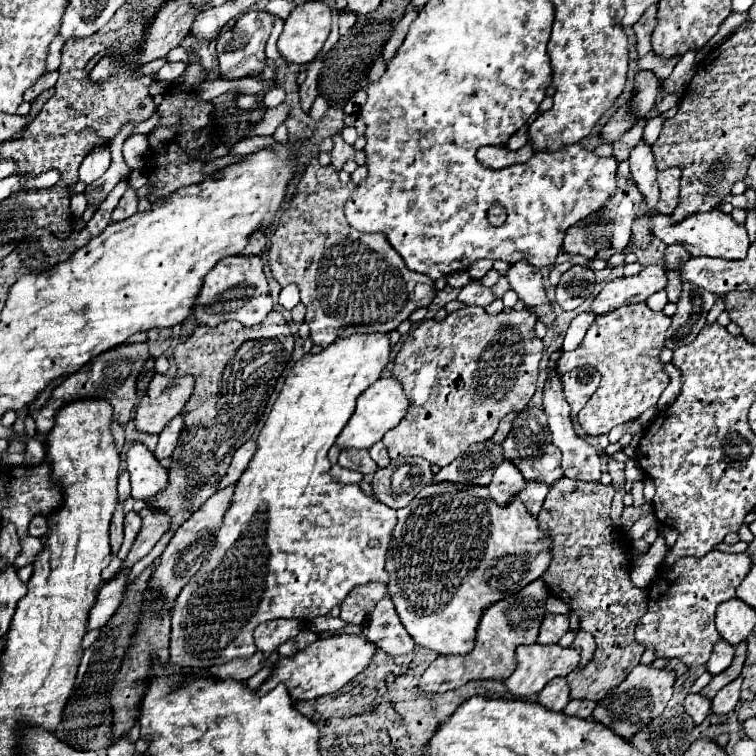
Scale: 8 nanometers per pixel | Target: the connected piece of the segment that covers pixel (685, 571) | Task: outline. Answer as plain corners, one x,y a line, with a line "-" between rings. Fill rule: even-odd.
712,550
702,558
680,558
670,566
660,566
658,576
646,588
648,610
636,624
636,642
652,648
658,658
680,660
688,668
704,666
712,648
720,642
720,634
714,626
716,608
736,596
736,586
750,568
752,556
748,552
728,554
720,550

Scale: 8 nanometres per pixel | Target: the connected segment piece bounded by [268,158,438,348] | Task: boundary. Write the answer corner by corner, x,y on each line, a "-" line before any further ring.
314,158
296,188
298,190
288,210
282,214
278,228
270,238
268,262
280,286
290,282
298,284
302,302
306,304
306,322
310,326
310,338
314,344
324,348
330,346
334,338
346,334
390,332
398,328
398,324
406,320
416,308
428,306
436,298
438,292
430,280
418,276
414,284
414,272
404,278
404,260
382,234
362,234
346,222
342,204
346,204
350,194
358,188
354,182
342,184
338,180
338,172
332,166
320,166
318,158

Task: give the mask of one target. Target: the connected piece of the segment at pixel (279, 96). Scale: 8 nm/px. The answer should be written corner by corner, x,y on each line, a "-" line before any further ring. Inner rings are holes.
272,88
270,92
266,92
266,96
264,96
264,106
266,108
274,108
274,106
278,106
278,104
282,104
282,100
284,100
284,96
286,96
286,92
284,92
284,88

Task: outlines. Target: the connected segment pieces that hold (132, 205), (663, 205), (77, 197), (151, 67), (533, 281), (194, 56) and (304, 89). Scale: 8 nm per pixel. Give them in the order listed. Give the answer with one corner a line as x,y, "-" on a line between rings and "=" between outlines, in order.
128,186
126,194
120,198
118,206
112,212
112,222
120,222
124,218
130,218
136,212
136,204
138,204
138,196
136,196
136,188
=
668,168
658,172
658,186
660,186
660,202
658,212
672,214
678,204
678,192
680,192
680,168
=
74,194
72,196
72,200
70,200
70,208
72,208
72,212
74,212
74,216
82,216
82,212
88,208
88,202
86,202
86,198
84,198
84,194
=
165,56
162,58
158,58
156,60
153,60
152,62
143,64
143,66
140,66
134,71
133,76
136,77
142,74
156,73
166,62
167,60
=
518,260
514,264
510,264
508,272
506,272
506,280
510,282
512,290
518,294
518,298
536,308
536,316
550,326
554,320
554,312
548,306
548,298
544,294
544,286
542,286
542,274
540,268
532,266
528,260
=
188,34
180,46
188,52
190,62
198,62
208,72
206,80
214,80
214,70
218,70
216,40
202,40
202,38
=
322,56
314,58
312,62
308,62
308,70
306,70
306,80
300,84
300,104
302,108
308,112
314,98
318,96
318,74
320,74
320,68
322,68

